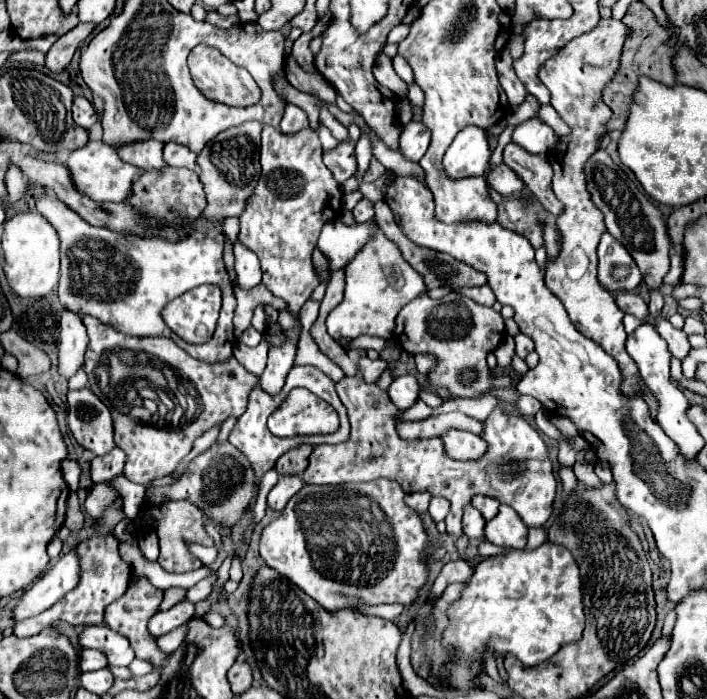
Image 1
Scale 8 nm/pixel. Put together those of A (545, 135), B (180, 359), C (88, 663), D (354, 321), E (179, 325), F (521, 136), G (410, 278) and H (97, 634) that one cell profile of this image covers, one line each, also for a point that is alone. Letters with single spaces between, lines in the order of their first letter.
A F
B
C
D G
E
H

